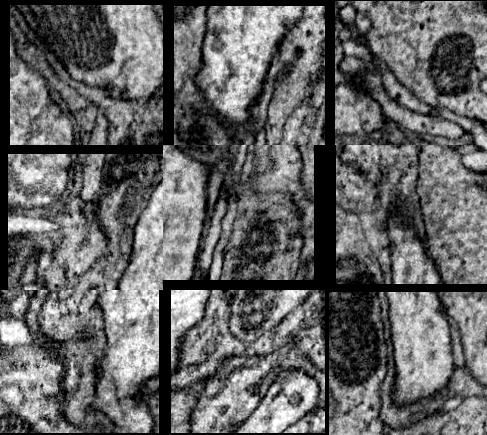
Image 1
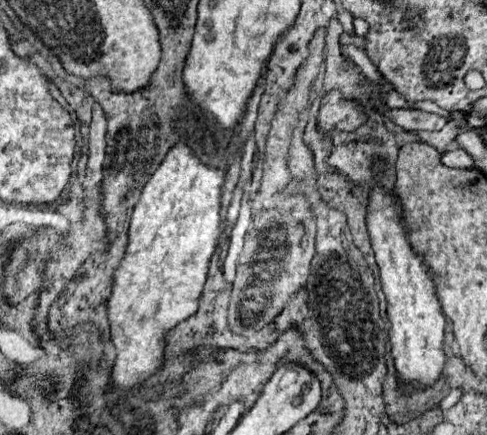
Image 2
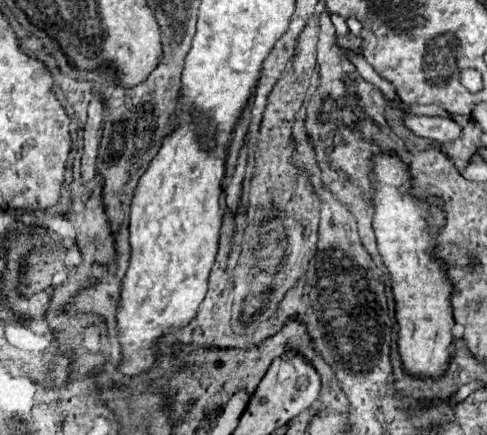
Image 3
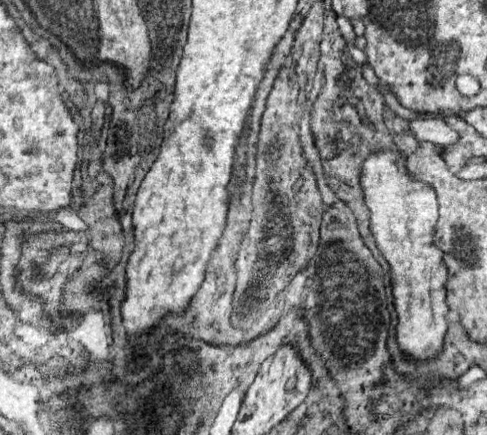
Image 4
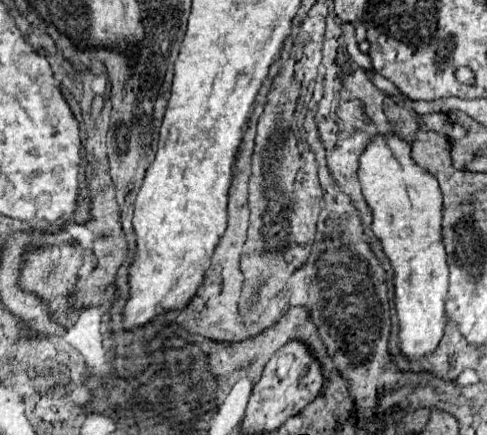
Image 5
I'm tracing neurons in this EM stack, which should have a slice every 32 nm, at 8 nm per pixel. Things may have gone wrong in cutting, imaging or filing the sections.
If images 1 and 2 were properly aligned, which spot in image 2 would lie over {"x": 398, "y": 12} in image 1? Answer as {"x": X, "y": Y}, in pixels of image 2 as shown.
{"x": 394, "y": 14}

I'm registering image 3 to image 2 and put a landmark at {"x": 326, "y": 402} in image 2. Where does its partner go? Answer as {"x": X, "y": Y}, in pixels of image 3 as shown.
{"x": 323, "y": 399}

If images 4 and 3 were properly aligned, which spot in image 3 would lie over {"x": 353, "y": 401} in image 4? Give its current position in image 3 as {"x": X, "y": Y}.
{"x": 363, "y": 403}

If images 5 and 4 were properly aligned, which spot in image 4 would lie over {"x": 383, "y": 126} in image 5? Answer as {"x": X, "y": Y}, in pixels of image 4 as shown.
{"x": 381, "y": 132}

